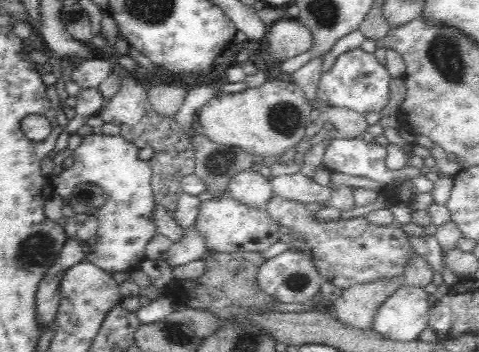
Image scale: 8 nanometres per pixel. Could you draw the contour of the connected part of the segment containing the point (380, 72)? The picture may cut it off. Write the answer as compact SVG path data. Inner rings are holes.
M358 47L337 56L333 66L320 75L316 91L328 107L345 108L359 114L381 113L390 98L391 79L384 63L379 62L373 53Z

